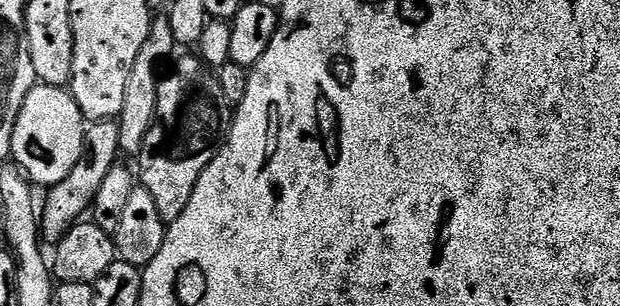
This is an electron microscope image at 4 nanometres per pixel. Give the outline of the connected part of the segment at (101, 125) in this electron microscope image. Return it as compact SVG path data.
M118 120L96 121L86 126L83 154L77 167L73 167L73 171L69 171L69 175L65 175L61 183L50 186L46 190L47 198L44 201L42 198L41 237L44 242L58 243L67 234L68 229L90 210L91 202L95 200L97 191L101 188L101 182L105 180L105 175L109 175L109 171L120 157Z

